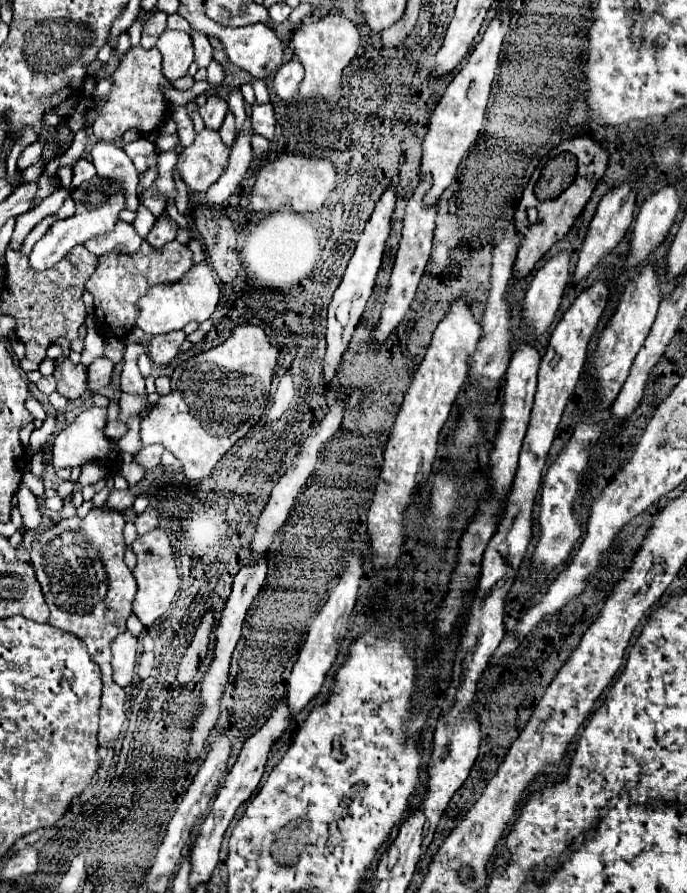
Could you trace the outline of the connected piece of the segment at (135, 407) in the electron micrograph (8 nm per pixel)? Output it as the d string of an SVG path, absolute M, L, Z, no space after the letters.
M122 393L120 395L120 421L128 421L130 415L140 413L146 407L146 397L144 395L136 395L136 393Z

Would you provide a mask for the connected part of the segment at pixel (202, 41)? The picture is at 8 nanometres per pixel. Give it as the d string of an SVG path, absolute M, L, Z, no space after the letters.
M192 33L190 37L194 41L194 55L196 55L194 61L198 63L198 67L208 67L208 63L212 61L212 45L208 37L202 33Z

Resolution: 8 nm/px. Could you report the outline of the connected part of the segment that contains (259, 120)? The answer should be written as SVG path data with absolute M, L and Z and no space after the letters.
M256 103L254 109L252 109L252 127L254 127L254 133L266 137L266 139L272 139L274 137L274 109L270 103Z

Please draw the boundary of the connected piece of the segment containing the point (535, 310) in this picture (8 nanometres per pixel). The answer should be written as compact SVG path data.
M566 251L556 253L552 259L540 267L530 283L530 289L526 291L524 299L524 319L530 321L534 327L534 335L544 333L550 323L554 321L554 315L560 307L564 289L570 281L570 255Z

